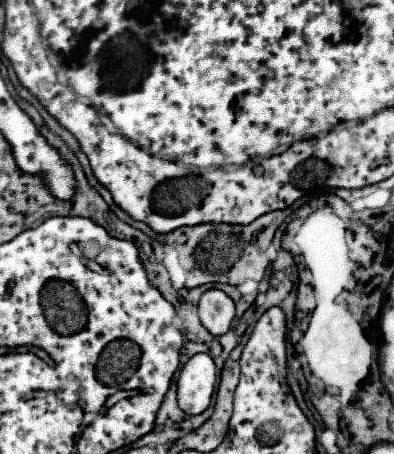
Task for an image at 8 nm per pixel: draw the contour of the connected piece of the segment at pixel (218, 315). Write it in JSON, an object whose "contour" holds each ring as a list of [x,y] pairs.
{"contour":[[[209,289],[199,299],[199,319],[211,335],[229,331],[235,317],[235,303],[219,289]]]}

